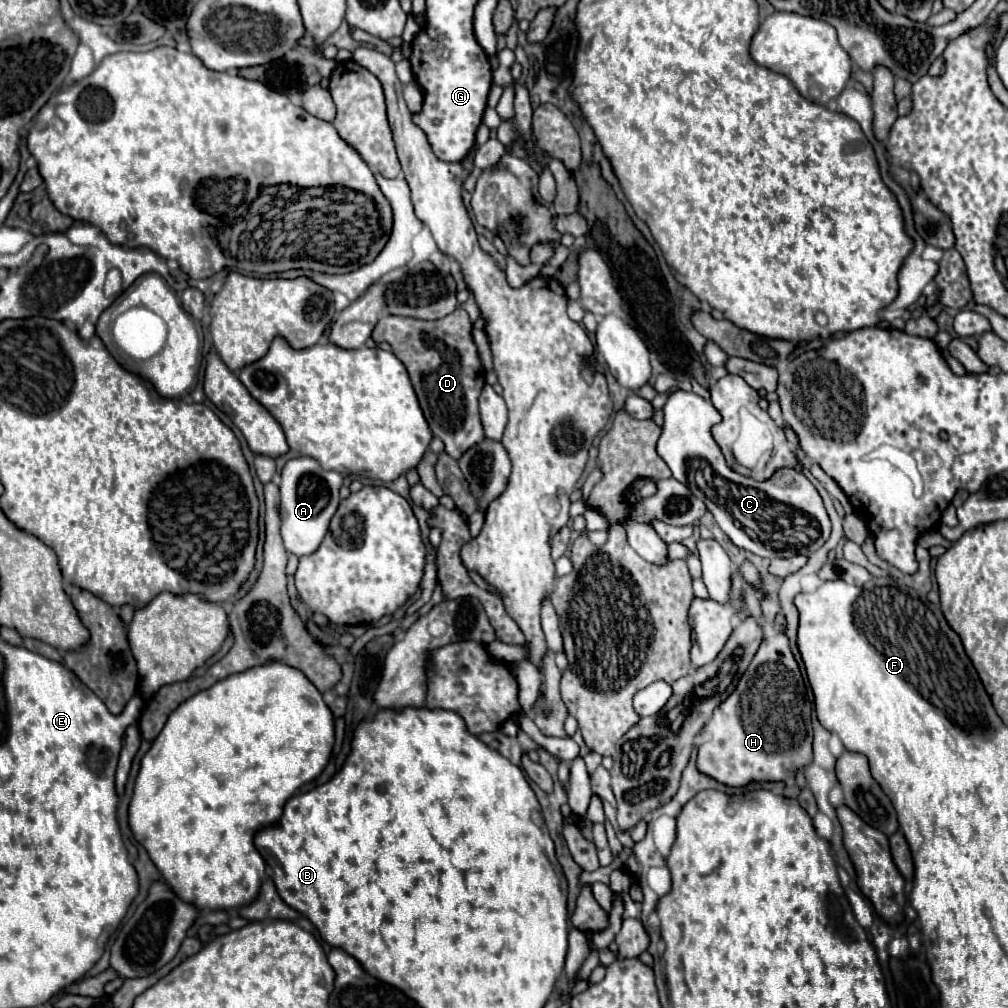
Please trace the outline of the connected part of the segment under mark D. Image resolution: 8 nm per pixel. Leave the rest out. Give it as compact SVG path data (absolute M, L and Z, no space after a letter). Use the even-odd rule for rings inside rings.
M456 308L452 314L432 322L400 318L384 312L372 332L372 338L376 344L388 342L394 356L406 366L424 418L432 434L444 442L448 456L458 460L470 446L484 438L478 414L484 368L472 340L472 322L466 310Z

